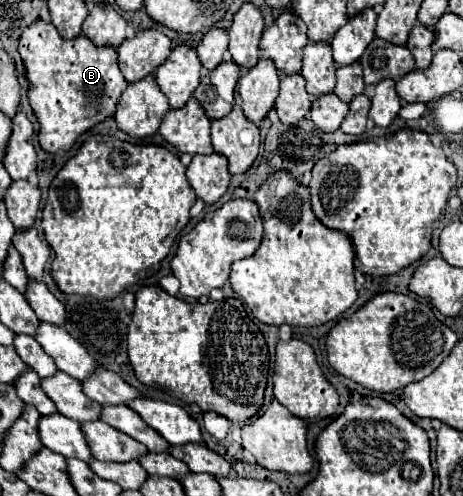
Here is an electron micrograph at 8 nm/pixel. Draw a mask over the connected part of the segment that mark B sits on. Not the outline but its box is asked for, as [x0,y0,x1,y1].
[19,19,129,153]

